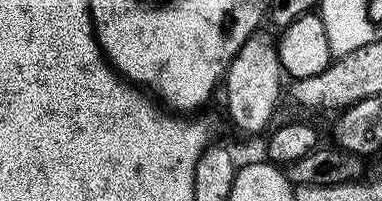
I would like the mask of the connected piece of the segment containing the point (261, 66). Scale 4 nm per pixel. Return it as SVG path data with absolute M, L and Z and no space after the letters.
M257 29L244 41L243 47L232 58L225 73L228 115L231 121L246 133L258 133L269 123L280 93L282 95L284 72L277 55L274 35L266 29Z

